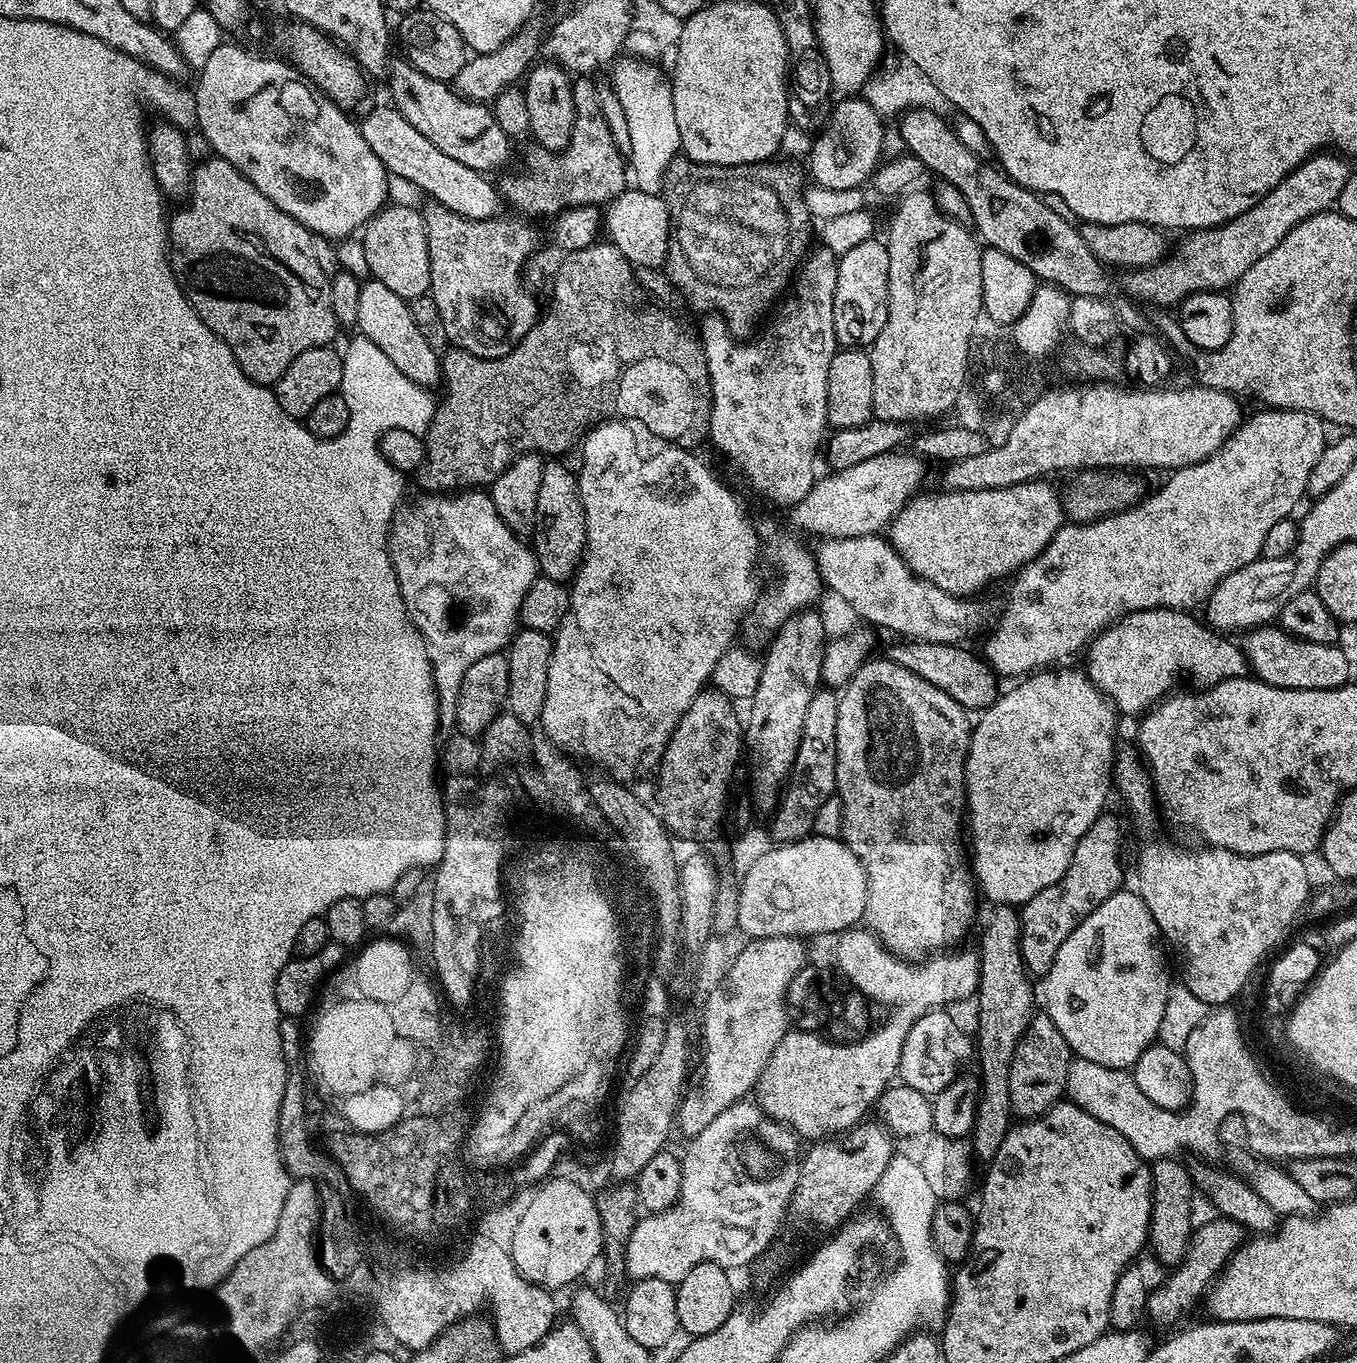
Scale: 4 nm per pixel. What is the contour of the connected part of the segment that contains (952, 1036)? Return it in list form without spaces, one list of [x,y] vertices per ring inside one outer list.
[[[937,1010],[928,1012],[906,1034],[906,1042],[902,1042],[902,1058],[900,1059],[899,1079],[906,1086],[914,1086],[929,1098],[946,1090],[961,1075],[960,1067],[973,1055],[974,1040],[960,1029],[960,1024],[951,1016],[951,1011]]]

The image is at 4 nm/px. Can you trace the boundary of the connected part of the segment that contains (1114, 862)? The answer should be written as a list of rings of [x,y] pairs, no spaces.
[[[1100,815],[1090,826],[1090,830],[1086,830],[1086,834],[1074,850],[1074,858],[1070,858],[1070,866],[1066,870],[1066,874],[1062,874],[1062,878],[1058,878],[1058,882],[1054,882],[1054,886],[1046,886],[1046,890],[1034,894],[1034,898],[1027,900],[1019,909],[1020,953],[1024,959],[1025,968],[1033,977],[1044,977],[1048,973],[1048,967],[1054,962],[1054,954],[1058,950],[1058,946],[1062,946],[1062,942],[1066,942],[1066,938],[1070,938],[1072,931],[1091,912],[1098,910],[1098,906],[1102,906],[1102,902],[1106,902],[1106,898],[1121,891],[1123,884],[1120,883],[1124,880],[1124,868],[1120,865],[1120,824],[1114,817],[1108,815]]]

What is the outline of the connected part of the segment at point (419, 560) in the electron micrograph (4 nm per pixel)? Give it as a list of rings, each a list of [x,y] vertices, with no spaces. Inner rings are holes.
[[[460,490],[455,494],[420,494],[418,496],[420,497],[417,500],[410,501],[411,499],[409,499],[407,502],[401,503],[396,513],[392,515],[392,525],[388,531],[388,553],[390,554],[390,562],[394,566],[394,574],[398,578],[398,586],[400,587],[406,610],[410,614],[414,626],[422,634],[424,644],[428,647],[428,657],[432,663],[432,677],[436,683],[439,723],[452,726],[456,723],[456,703],[458,702],[459,687],[462,686],[462,678],[465,677],[466,670],[478,659],[485,658],[486,655],[503,653],[509,647],[513,636],[518,631],[520,603],[522,598],[526,596],[526,590],[530,588],[538,575],[536,554],[525,541],[524,544],[520,541],[523,539],[513,532],[510,526],[506,526],[506,522],[502,522],[491,495],[487,491]]]

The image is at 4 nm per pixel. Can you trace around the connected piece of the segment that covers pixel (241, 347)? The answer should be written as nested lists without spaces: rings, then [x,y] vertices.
[[[213,155],[211,160],[201,160],[193,167],[192,190],[188,193],[186,203],[177,208],[180,209],[173,216],[171,213],[168,220],[168,265],[198,318],[202,318],[202,322],[206,322],[206,326],[210,326],[210,330],[214,330],[214,334],[218,334],[218,338],[222,338],[222,342],[230,346],[238,366],[255,384],[275,385],[276,380],[286,374],[286,366],[290,366],[290,362],[294,362],[294,358],[298,358],[302,350],[323,348],[333,343],[332,339],[335,338],[336,332],[338,333],[338,325],[334,310],[330,306],[332,282],[322,270],[322,266],[318,266],[314,255],[313,233],[309,232],[306,226],[290,218],[290,214],[278,210],[278,206],[274,206],[274,202],[270,202],[270,198],[266,198],[266,194],[262,194],[262,190],[258,190],[254,182],[247,180],[238,169],[230,166],[230,162],[218,155]]]

